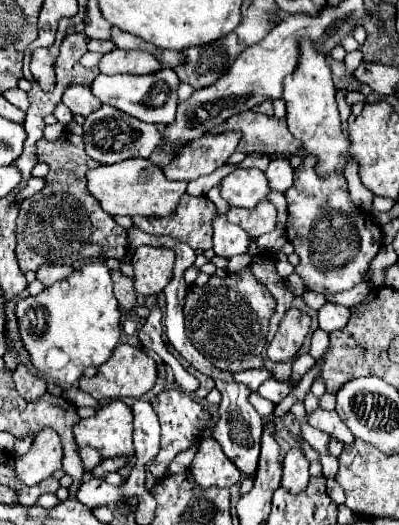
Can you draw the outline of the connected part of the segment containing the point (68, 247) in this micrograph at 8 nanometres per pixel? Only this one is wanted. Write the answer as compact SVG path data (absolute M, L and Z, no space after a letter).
M63 132L57 140L37 142L39 162L51 166L47 186L21 204L17 218L17 258L21 272L35 270L43 264L75 264L87 256L113 256L123 258L129 250L127 230L123 230L113 216L103 212L99 202L87 190L87 170L99 166L87 158L83 138Z

